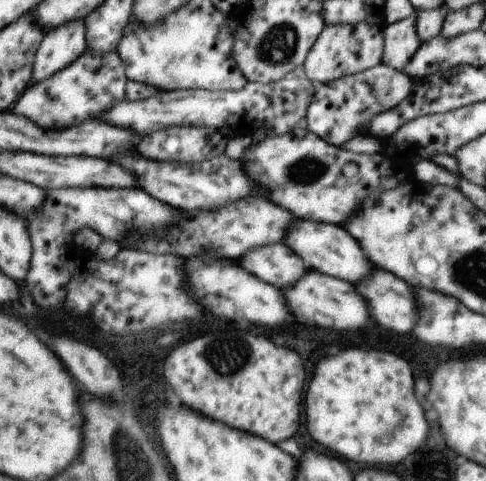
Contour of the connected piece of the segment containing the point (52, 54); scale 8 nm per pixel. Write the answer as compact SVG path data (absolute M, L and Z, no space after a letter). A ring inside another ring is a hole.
M70 21L68 25L60 25L60 29L52 29L44 35L34 62L34 79L44 81L52 73L64 69L78 60L86 50L87 33L80 21Z

